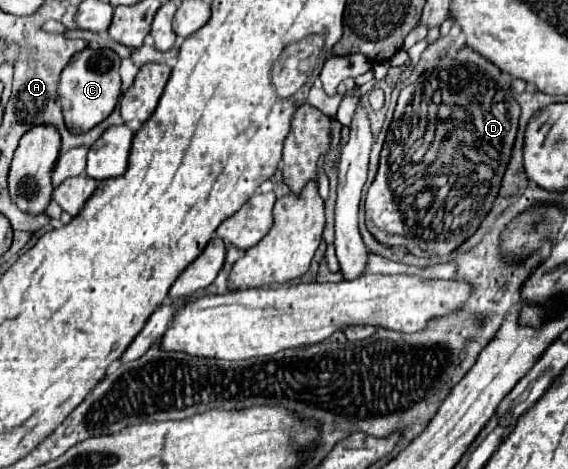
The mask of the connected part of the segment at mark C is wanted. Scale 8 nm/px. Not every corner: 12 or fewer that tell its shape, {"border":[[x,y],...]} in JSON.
{"border":[[87,46],[63,68],[65,124],[83,134],[121,94],[121,58]]}

